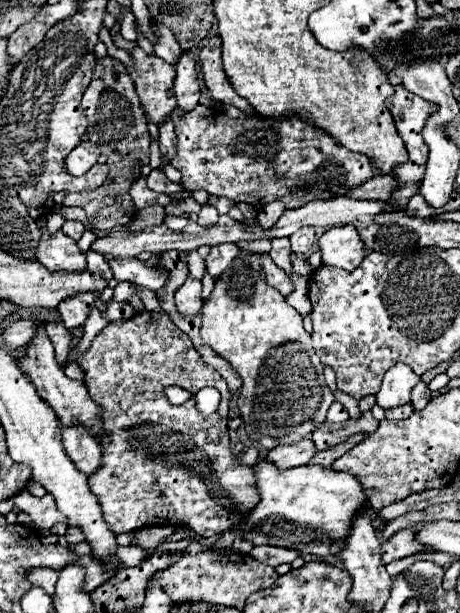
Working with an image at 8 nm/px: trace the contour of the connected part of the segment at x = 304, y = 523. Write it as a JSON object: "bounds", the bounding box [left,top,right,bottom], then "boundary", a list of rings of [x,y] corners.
{"bounds":[227,458,367,556],"boundary":[[[259,458],[253,470],[261,500],[249,514],[245,514],[241,526],[227,532],[239,534],[253,546],[283,546],[317,556],[341,552],[351,518],[367,502],[367,496],[355,476],[325,466],[297,466],[291,470],[279,470],[267,458]]]}

